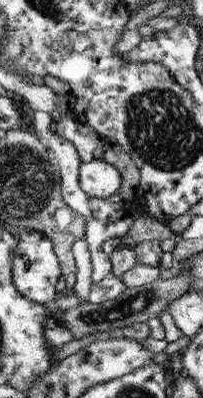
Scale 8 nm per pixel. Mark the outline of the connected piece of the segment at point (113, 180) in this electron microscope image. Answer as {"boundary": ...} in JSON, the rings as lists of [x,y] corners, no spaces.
{"boundary":[[[103,158],[81,162],[78,178],[81,189],[94,198],[109,198],[121,189],[121,174]]]}

